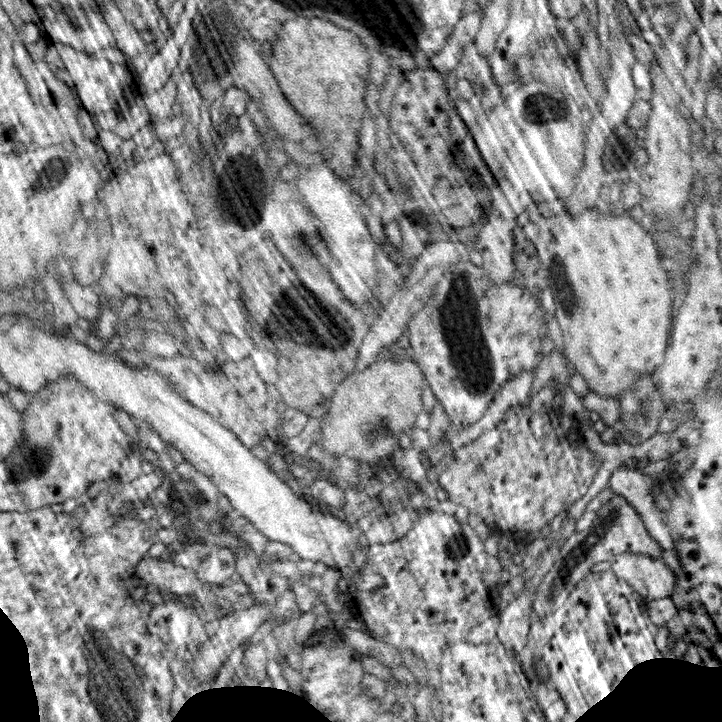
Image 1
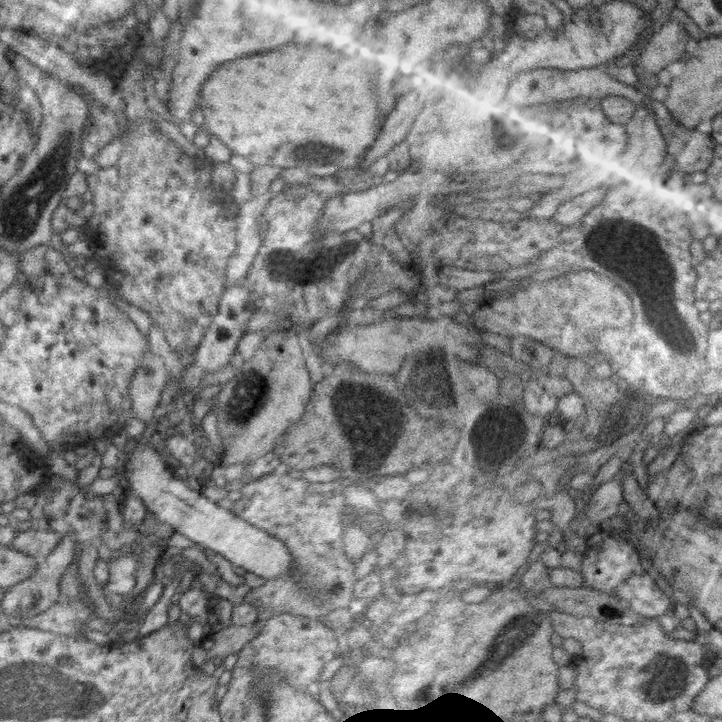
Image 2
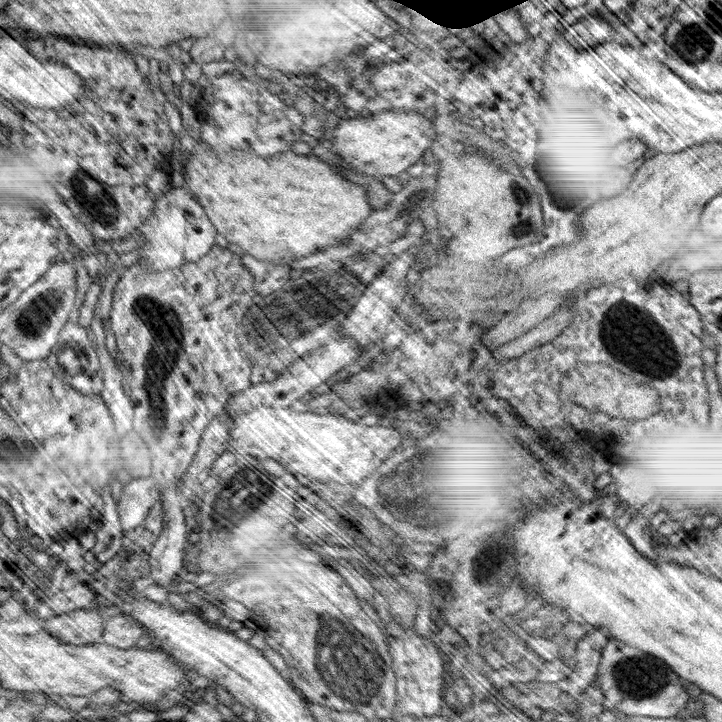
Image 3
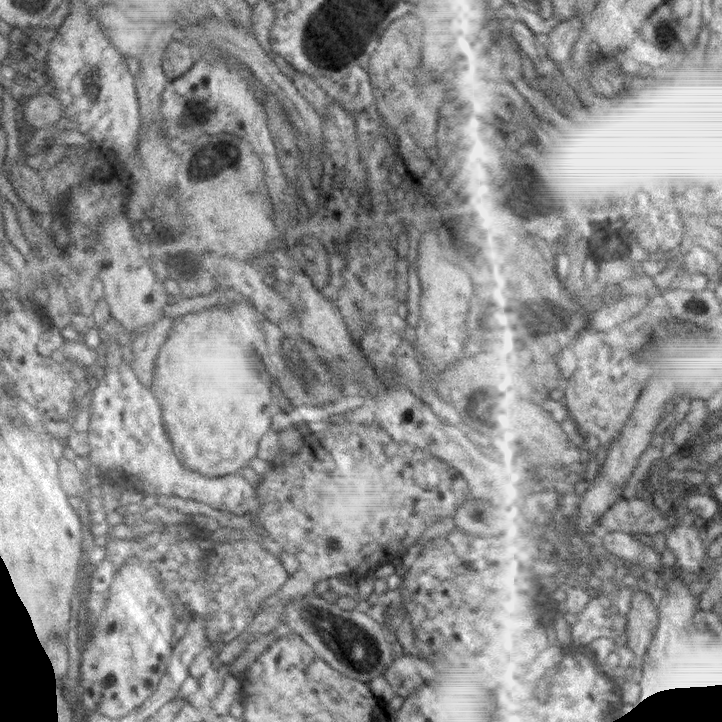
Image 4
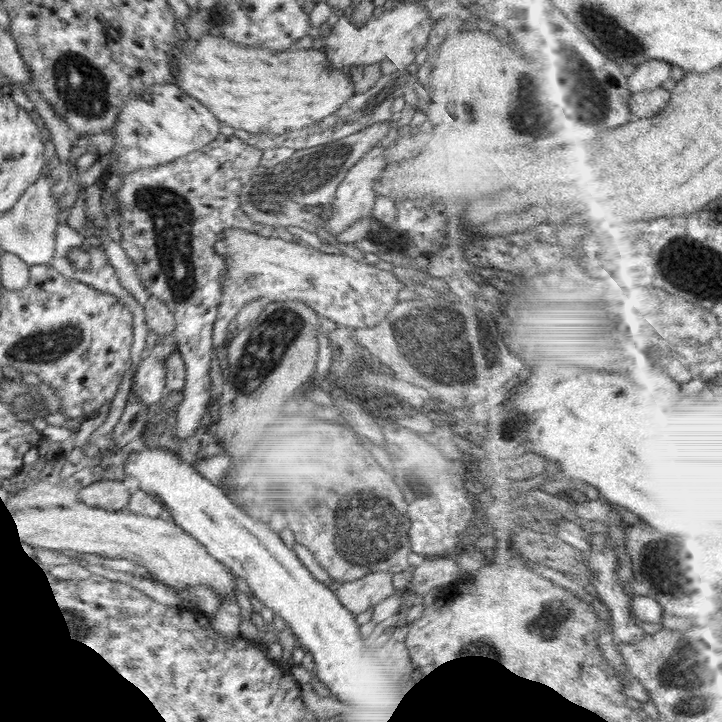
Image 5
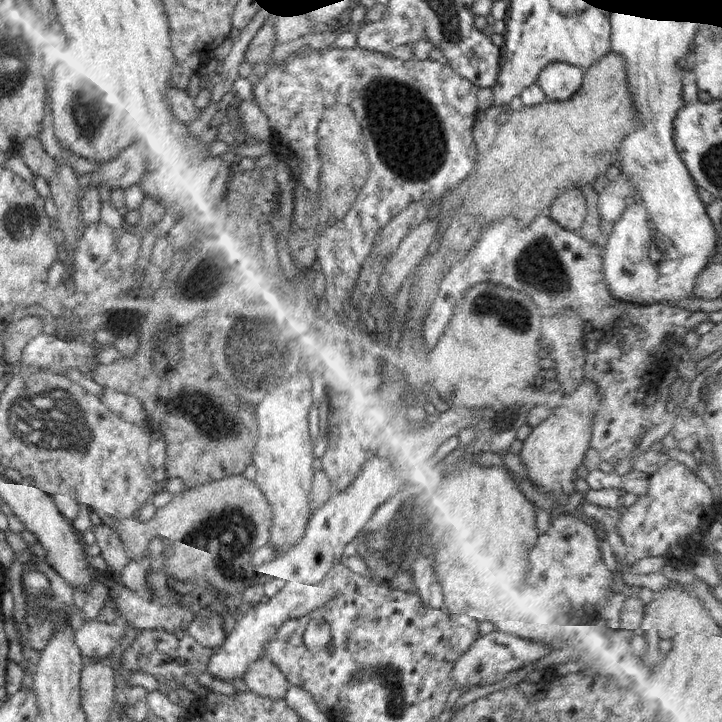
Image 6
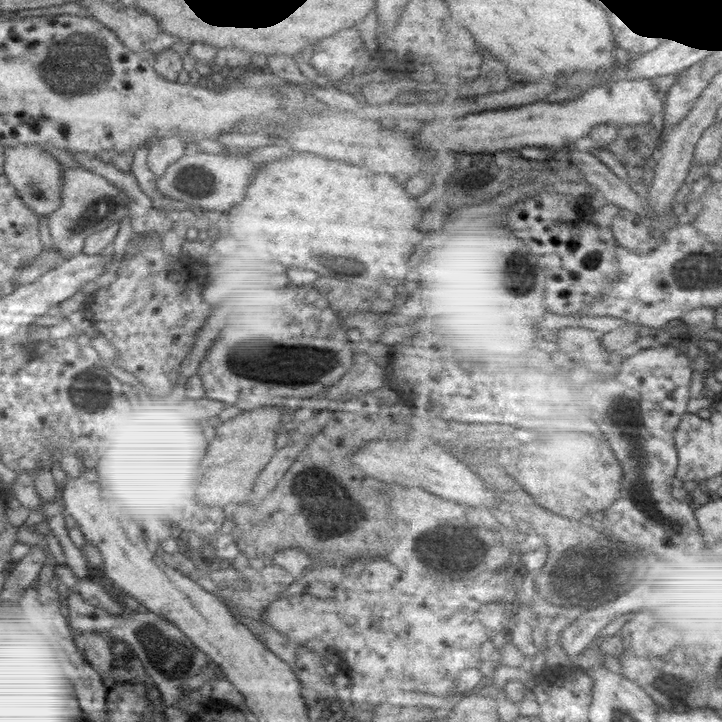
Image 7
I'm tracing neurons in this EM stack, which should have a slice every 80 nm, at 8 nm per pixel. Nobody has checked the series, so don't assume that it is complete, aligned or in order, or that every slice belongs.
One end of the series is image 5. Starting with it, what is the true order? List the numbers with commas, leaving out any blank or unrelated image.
5, 3, 6, 4, 2, 1, 7

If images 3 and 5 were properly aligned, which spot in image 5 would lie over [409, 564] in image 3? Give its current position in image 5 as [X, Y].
[434, 421]

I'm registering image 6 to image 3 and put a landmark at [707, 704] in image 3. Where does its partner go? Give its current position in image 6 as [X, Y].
[49, 24]

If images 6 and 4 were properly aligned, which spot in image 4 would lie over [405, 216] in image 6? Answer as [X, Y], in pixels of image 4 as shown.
[322, 102]

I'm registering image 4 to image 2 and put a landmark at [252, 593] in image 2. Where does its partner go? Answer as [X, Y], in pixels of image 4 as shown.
[700, 390]

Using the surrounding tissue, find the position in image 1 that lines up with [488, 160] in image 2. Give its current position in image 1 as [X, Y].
[516, 130]

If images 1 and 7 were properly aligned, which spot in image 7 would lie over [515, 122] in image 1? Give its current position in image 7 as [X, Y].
[507, 300]

